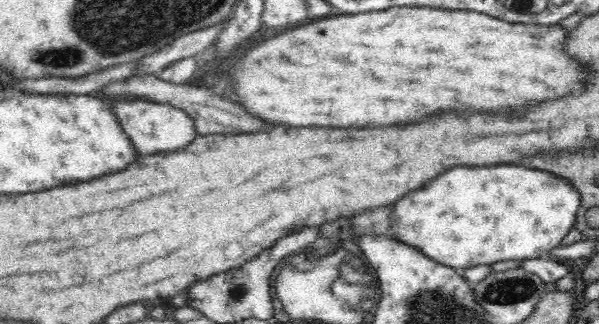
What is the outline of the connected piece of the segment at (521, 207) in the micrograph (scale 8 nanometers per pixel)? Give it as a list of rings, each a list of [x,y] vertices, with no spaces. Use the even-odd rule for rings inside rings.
[[[518,165],[454,167],[428,181],[422,189],[404,195],[394,207],[389,231],[394,238],[418,248],[436,262],[461,270],[508,259],[546,258],[551,249],[560,247],[562,239],[574,228],[578,209],[580,192],[572,182],[554,173],[550,175],[548,171],[534,171]]]

